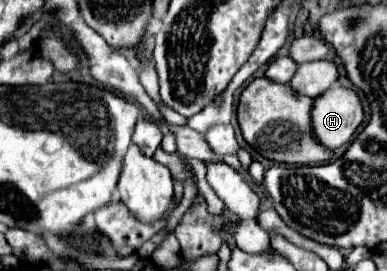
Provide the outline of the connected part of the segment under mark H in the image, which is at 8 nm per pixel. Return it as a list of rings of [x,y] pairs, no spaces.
[[[333,86],[313,100],[311,134],[327,150],[349,144],[361,120],[363,106],[355,90]]]

